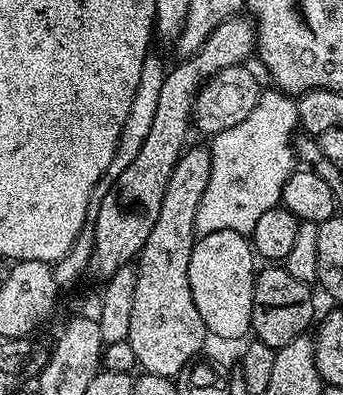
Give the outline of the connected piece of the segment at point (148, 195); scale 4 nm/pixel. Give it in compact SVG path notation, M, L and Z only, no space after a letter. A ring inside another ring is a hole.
M236 16L225 20L225 24L212 32L209 40L205 40L205 44L201 44L195 54L176 61L176 66L164 73L153 125L150 126L149 136L145 136L145 144L141 144L141 152L137 152L133 164L129 164L129 168L125 168L125 172L121 172L121 176L117 176L117 180L112 182L106 194L98 199L97 209L93 214L89 270L99 280L112 278L117 268L132 265L138 259L145 240L149 240L149 232L153 232L153 224L157 224L157 216L161 216L161 200L165 200L169 176L173 176L173 168L179 163L179 158L188 145L187 129L190 131L193 126L191 109L197 92L221 68L246 63L247 57L250 54L252 57L254 50L255 27L252 19Z

